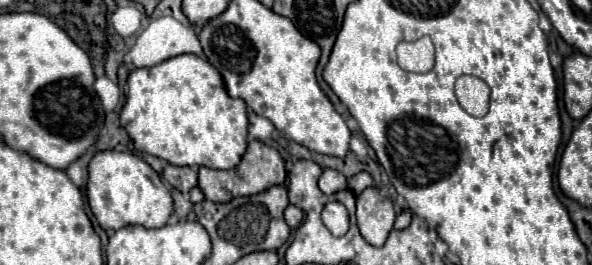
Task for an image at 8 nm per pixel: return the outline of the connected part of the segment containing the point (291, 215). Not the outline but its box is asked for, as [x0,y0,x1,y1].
[284,206,304,228]

